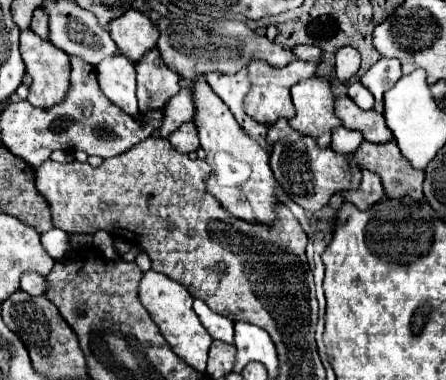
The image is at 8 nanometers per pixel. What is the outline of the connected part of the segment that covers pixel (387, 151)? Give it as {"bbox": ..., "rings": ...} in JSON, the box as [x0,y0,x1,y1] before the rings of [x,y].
{"bbox":[355,141,425,201],"rings":[[[391,141],[387,145],[363,143],[355,153],[355,163],[363,169],[371,169],[383,179],[383,187],[387,197],[403,197],[411,195],[415,201],[423,197],[421,185],[425,173],[415,169],[399,151],[397,143]]]}

